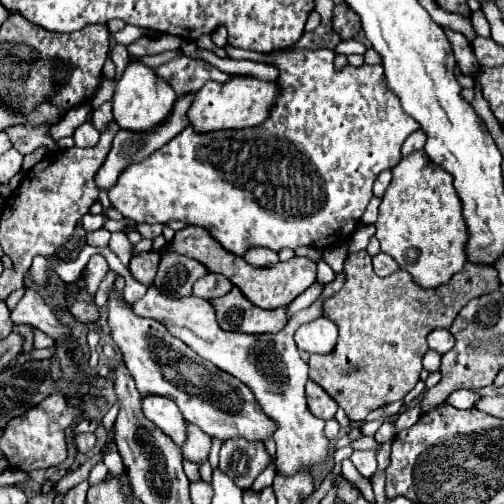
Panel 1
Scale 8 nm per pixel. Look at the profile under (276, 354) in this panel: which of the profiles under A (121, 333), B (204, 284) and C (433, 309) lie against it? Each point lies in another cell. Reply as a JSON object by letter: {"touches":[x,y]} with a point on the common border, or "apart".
{"A":{"touches":[212,363]},"B":{"touches":[199,296]},"C":{"touches":[334,293]}}

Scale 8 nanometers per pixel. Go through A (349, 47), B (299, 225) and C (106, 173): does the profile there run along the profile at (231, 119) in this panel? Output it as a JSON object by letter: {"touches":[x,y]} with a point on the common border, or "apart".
{"A":"apart","B":{"touches":[243,127]},"C":{"touches":[188,109]}}

